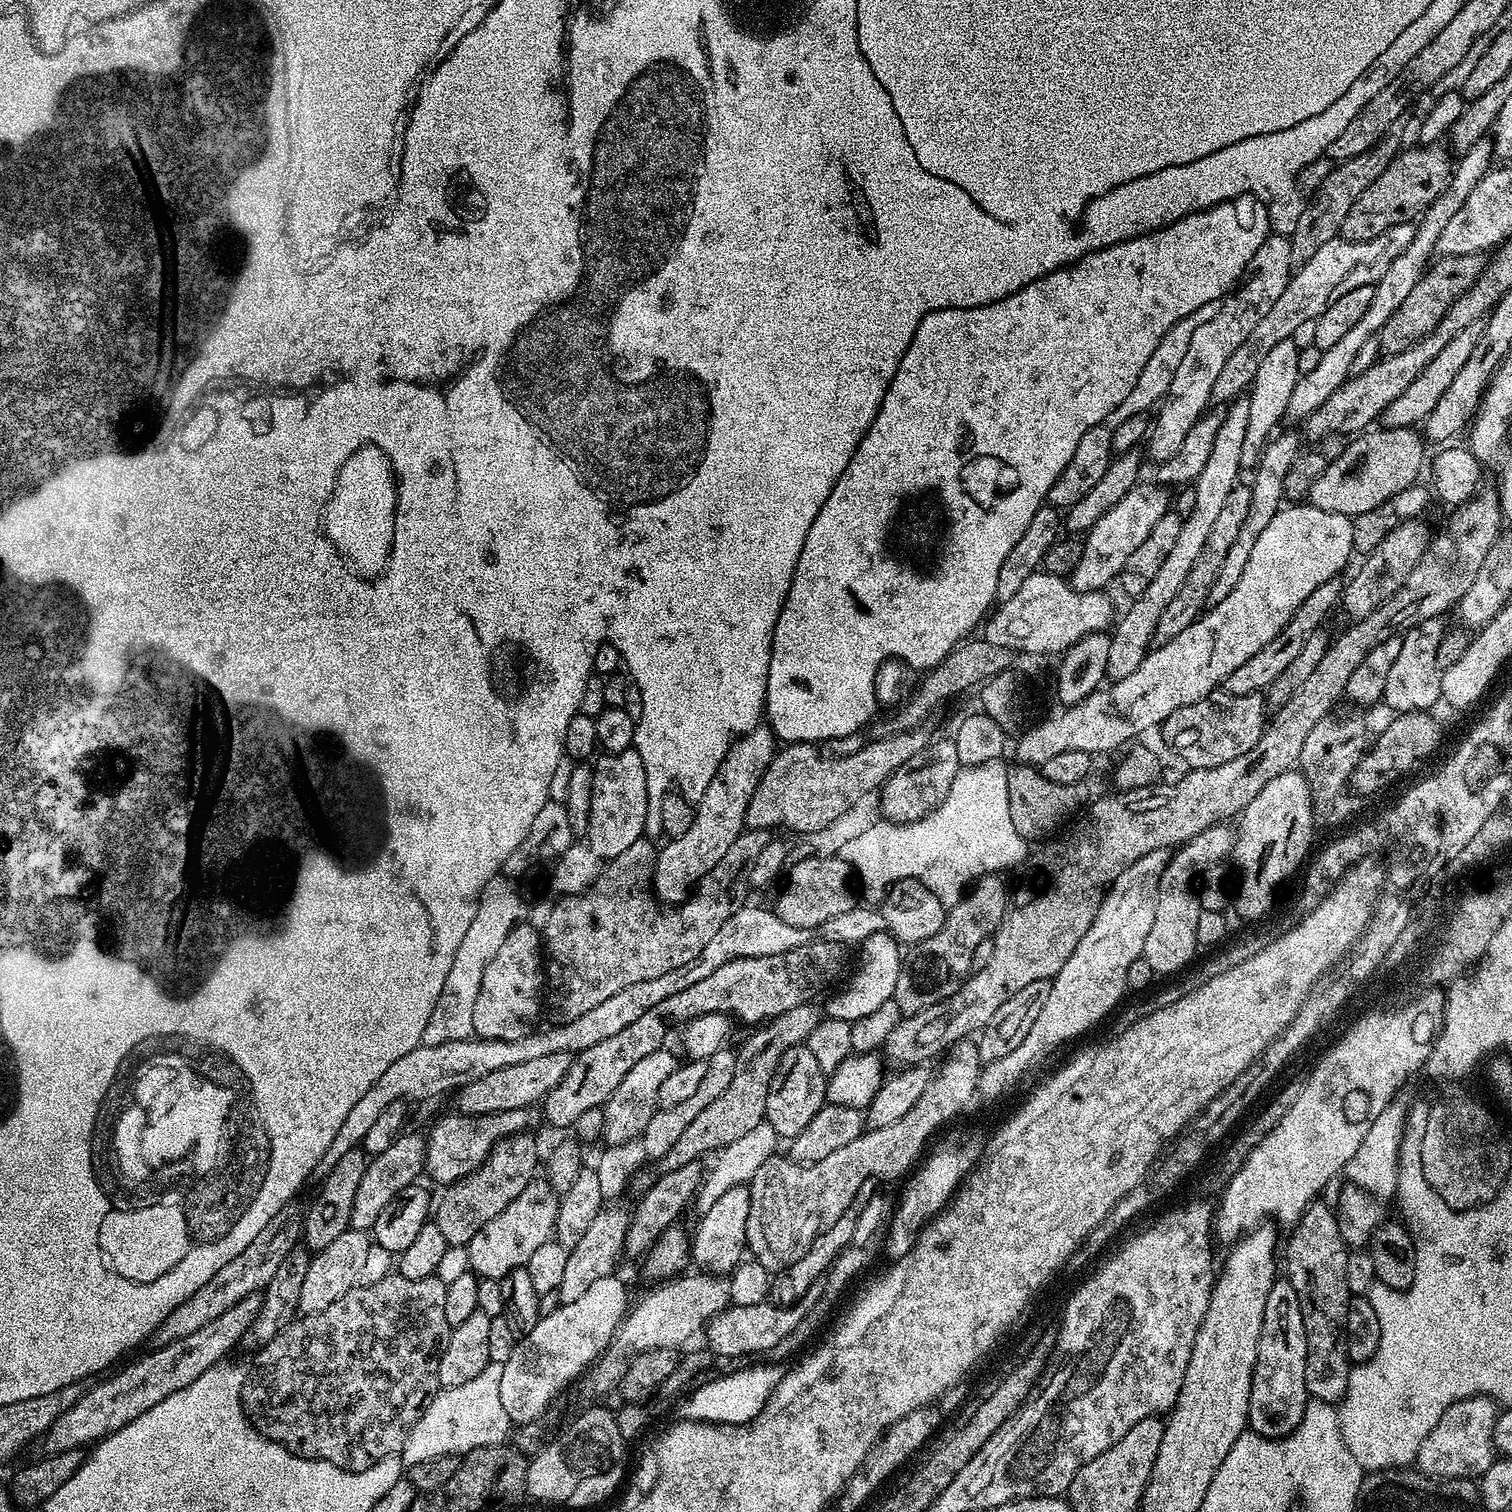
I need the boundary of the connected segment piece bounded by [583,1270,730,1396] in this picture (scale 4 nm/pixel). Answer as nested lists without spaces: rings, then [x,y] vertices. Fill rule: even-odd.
[[[693,1271],[693,1276],[681,1274],[656,1286],[649,1296],[644,1297],[629,1311],[620,1324],[616,1336],[608,1349],[596,1359],[595,1364],[583,1381],[584,1388],[592,1396],[615,1393],[632,1362],[646,1350],[659,1348],[679,1349],[696,1331],[703,1329],[708,1321],[723,1312],[730,1304],[730,1282],[720,1274],[705,1274]]]

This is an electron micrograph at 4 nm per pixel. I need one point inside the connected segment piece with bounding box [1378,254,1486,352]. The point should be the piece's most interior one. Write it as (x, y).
(1445, 280)

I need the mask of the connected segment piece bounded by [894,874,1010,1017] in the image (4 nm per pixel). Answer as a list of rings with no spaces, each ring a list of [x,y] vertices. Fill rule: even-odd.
[[[1000,874],[983,876],[958,903],[947,909],[944,925],[934,938],[911,945],[900,965],[895,1000],[901,1017],[913,1016],[950,998],[973,975],[974,950],[982,940],[996,935],[996,927],[1010,907],[1010,891]]]

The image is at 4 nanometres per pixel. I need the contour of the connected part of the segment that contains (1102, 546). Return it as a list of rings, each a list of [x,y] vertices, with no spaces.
[[[1140,482],[1132,487],[1125,498],[1111,507],[1091,530],[1085,533],[1082,556],[1070,577],[1072,588],[1079,592],[1098,592],[1109,587],[1108,584],[1111,581],[1113,583],[1125,568],[1130,555],[1149,537],[1155,523],[1170,510],[1172,500],[1170,494],[1167,494],[1169,491],[1156,482],[1144,483]]]

